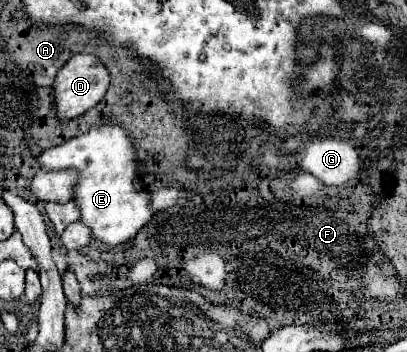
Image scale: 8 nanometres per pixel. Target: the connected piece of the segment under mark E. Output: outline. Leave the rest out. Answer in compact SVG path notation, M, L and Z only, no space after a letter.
M94 124L86 134L74 136L74 138L62 142L56 148L44 150L38 156L38 162L46 170L76 168L80 172L80 180L74 188L74 200L80 206L82 222L88 224L92 228L94 236L98 240L102 240L104 244L114 246L114 244L122 244L122 242L130 240L154 216L154 210L152 210L152 204L150 204L150 192L146 190L142 176L136 174L136 170L140 168L140 162L138 162L138 156L136 156L136 148L132 144L132 136L128 136L128 132L124 132L124 128L120 128L116 124Z

